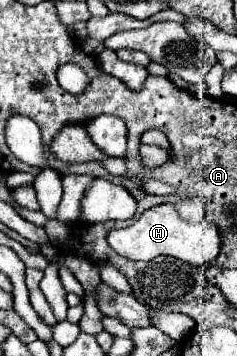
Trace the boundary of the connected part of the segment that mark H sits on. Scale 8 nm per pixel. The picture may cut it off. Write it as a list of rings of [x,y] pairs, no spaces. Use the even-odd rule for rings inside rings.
[[[159,205],[159,207],[147,209],[131,227],[109,231],[107,241],[121,257],[127,257],[131,261],[151,261],[159,255],[169,255],[169,257],[193,263],[197,267],[209,265],[219,255],[219,249],[221,249],[217,227],[205,221],[201,223],[183,221],[175,205]]]

